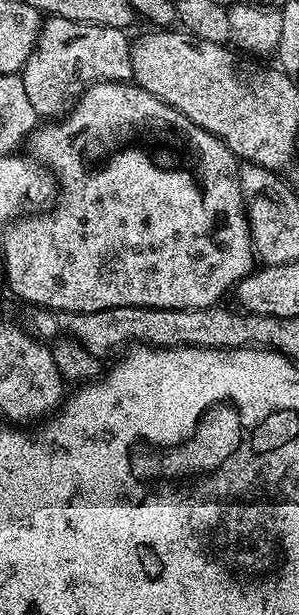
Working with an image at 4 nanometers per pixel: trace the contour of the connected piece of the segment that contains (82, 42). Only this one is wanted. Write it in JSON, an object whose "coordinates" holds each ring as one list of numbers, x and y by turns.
{"coordinates":[[47,17,39,25,36,44,20,71,24,92,32,108,36,108,39,119,58,120,69,114,78,97,95,82,130,82,132,42,126,37,128,34,124,30]]}

